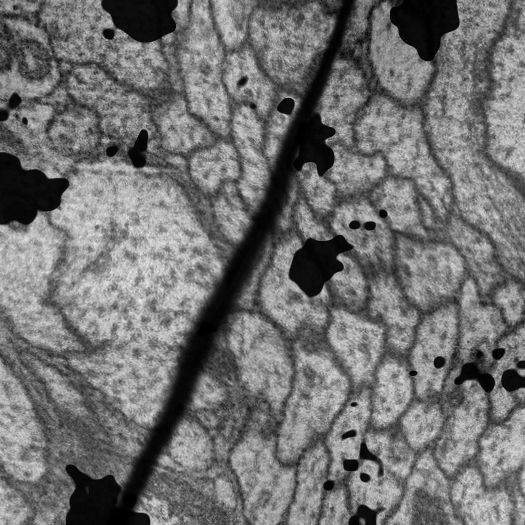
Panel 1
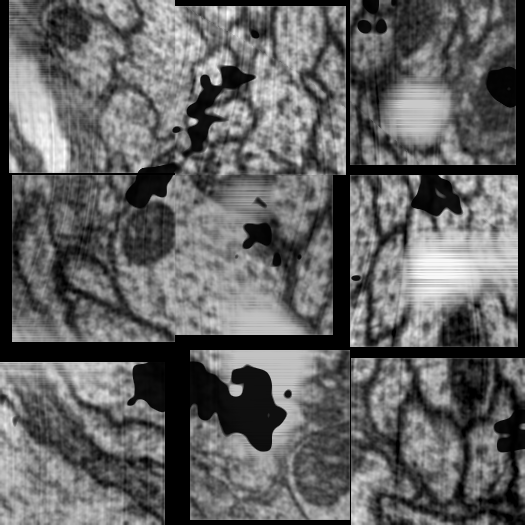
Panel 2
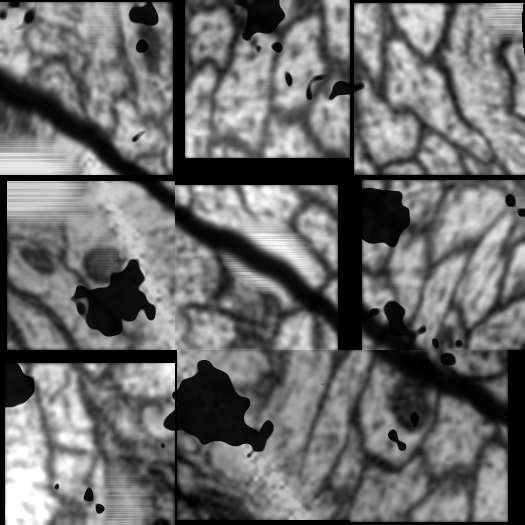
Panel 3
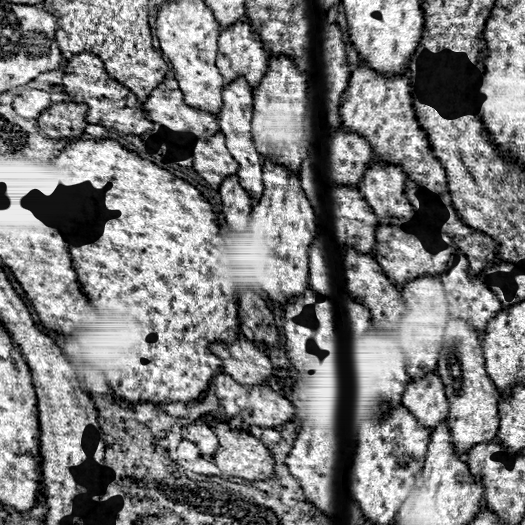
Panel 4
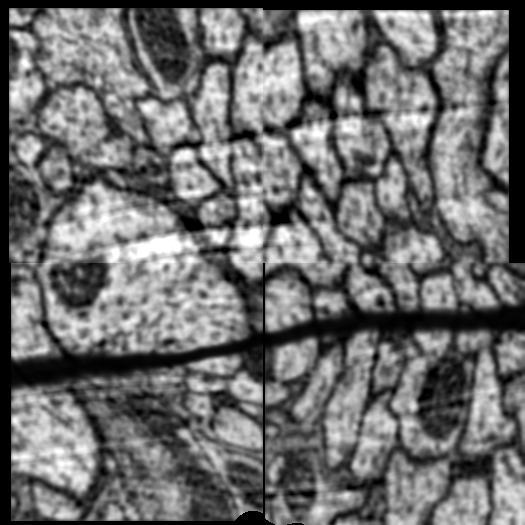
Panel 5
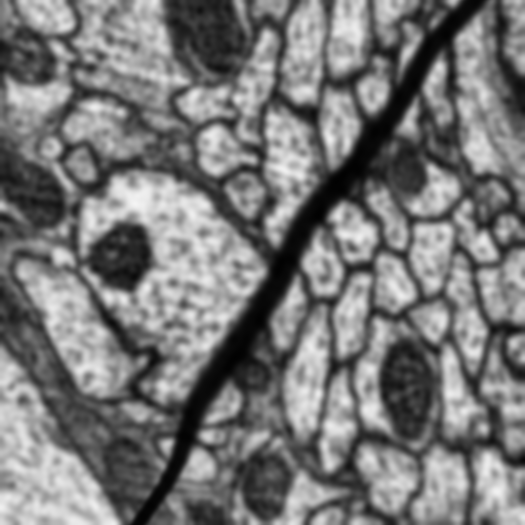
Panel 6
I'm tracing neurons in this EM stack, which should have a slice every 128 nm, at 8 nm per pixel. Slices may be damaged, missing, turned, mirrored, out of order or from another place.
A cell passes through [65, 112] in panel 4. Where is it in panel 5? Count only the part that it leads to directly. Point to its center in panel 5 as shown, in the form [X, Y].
[56, 169]

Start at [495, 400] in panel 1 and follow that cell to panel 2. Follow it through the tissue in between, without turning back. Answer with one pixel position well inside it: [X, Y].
[501, 216]

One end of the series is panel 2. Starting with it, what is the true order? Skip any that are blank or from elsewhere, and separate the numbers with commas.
2, 6, 5, 3, 4, 1

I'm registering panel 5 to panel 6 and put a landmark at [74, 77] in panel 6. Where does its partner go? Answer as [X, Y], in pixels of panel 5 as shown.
[46, 75]

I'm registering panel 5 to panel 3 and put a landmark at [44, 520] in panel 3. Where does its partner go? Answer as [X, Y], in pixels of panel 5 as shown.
[43, 456]

